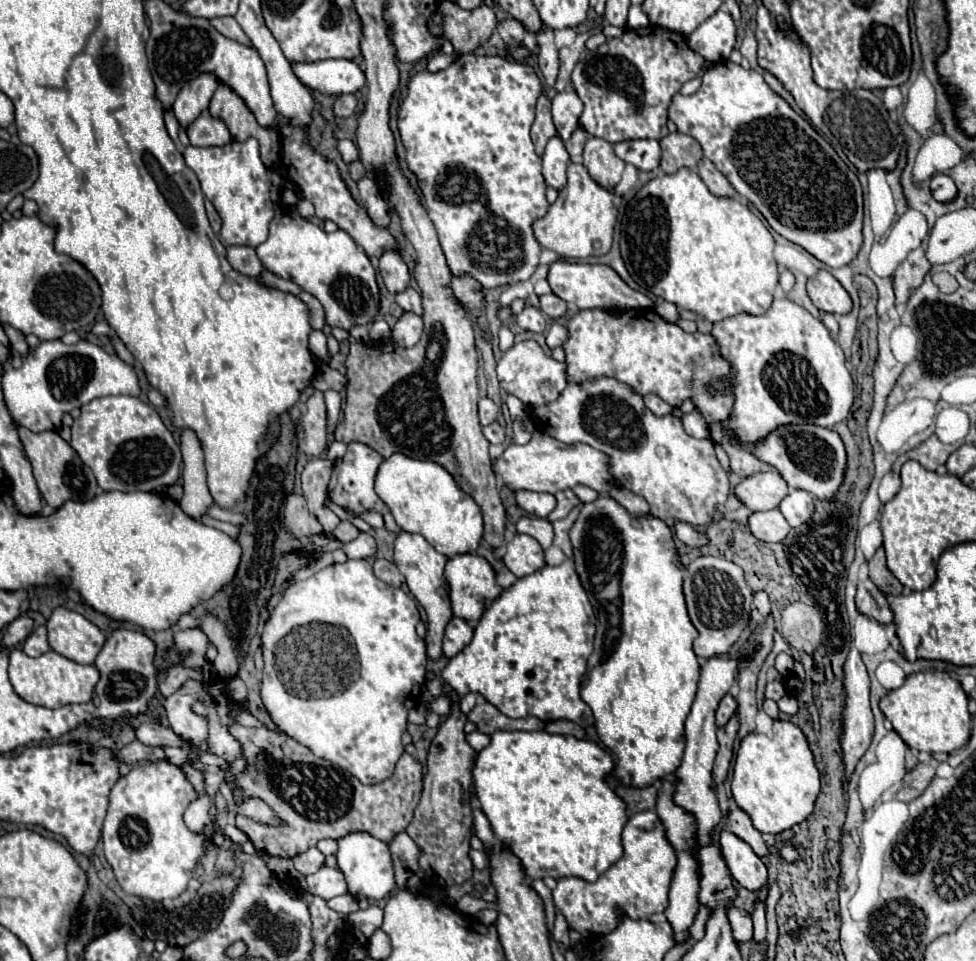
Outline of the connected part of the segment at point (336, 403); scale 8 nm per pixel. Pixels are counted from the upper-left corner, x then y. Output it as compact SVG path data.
M326 390L324 398L326 398L326 426L328 432L334 432L340 414L340 394L334 390Z

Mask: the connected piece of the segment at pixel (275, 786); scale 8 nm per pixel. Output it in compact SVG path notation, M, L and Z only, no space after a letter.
M144 722L136 728L136 738L146 746L176 746L186 752L192 752L204 764L214 764L220 770L224 770L224 782L232 790L240 788L244 798L264 800L282 820L280 828L270 828L266 824L262 826L242 814L236 814L236 826L242 832L246 832L246 836L258 850L270 856L294 858L296 854L306 852L310 846L316 846L316 842L322 838L338 840L344 836L342 832L354 832L356 824L366 824L366 832L372 832L374 838L390 844L396 834L406 830L406 826L412 820L414 808L420 802L422 768L406 752L396 762L396 770L388 780L380 782L378 786L360 786L360 782L354 776L326 760L316 758L308 748L304 748L284 732L232 724L230 734L240 742L242 758L246 760L246 768L238 776L230 774L230 762L204 748L194 748L182 736L174 734L170 726Z

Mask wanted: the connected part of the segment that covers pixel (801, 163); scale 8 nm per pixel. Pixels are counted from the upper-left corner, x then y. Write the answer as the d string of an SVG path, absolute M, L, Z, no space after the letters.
M720 60L716 64L710 64L710 68L702 74L702 84L700 88L690 94L690 96L682 96L682 94L676 94L668 106L668 119L676 124L676 128L682 132L682 134L688 134L692 136L704 150L704 156L710 158L714 162L714 166L728 178L728 182L736 188L738 194L742 194L746 200L750 200L760 212L762 216L768 220L768 224L780 234L784 236L786 240L802 246L804 250L808 250L814 258L818 258L820 262L824 262L826 266L830 268L840 268L840 266L846 266L850 264L860 246L862 246L862 188L860 188L860 182L856 178L856 174L844 164L844 160L834 152L834 148L808 124L806 118L802 118L798 112L794 112L790 108L790 104L778 96L768 84L764 84L764 78L756 72L756 70L744 70L740 64L734 64L730 60Z

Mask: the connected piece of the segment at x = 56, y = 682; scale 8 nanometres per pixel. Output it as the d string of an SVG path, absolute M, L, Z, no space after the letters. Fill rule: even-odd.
M14 648L10 652L10 682L14 692L36 706L44 706L44 708L60 708L66 704L82 704L82 702L90 702L92 694L94 694L94 686L98 682L98 670L94 666L82 666L76 664L64 656L60 656L58 652L50 650L38 658L30 658L22 652L22 648Z

